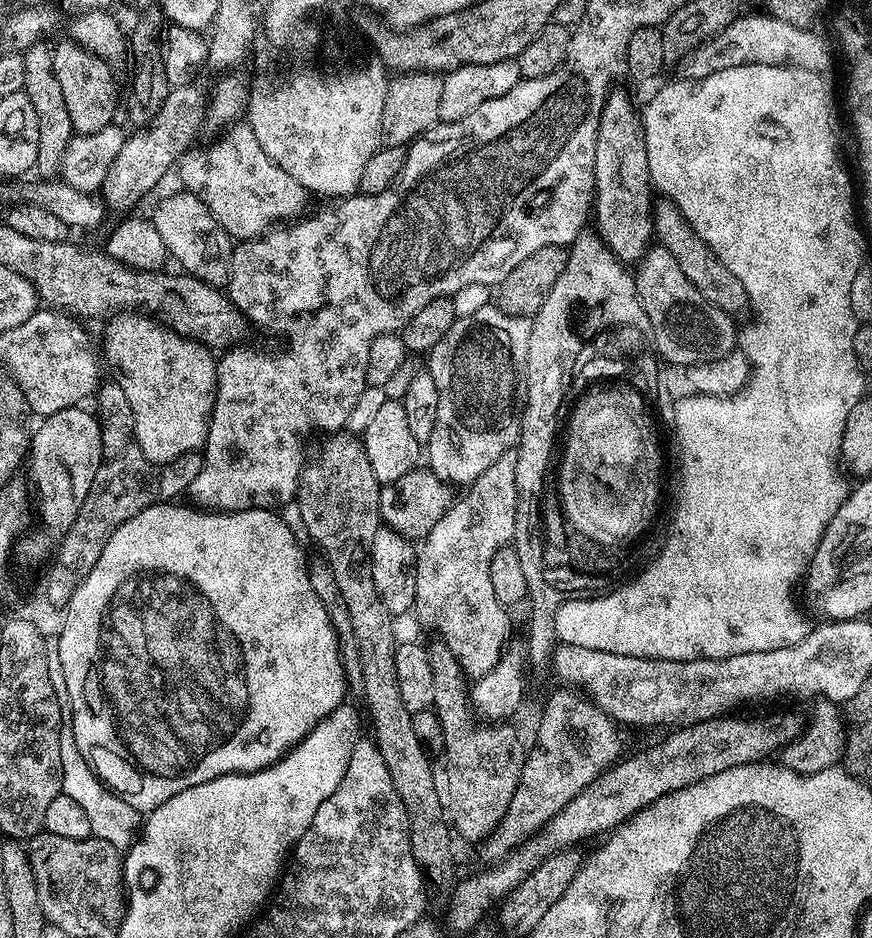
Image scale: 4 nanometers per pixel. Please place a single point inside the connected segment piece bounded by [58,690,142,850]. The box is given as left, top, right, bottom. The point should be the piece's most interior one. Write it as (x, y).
(112, 819)

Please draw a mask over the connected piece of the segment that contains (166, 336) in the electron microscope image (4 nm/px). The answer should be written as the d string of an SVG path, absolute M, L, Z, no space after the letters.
M142 315L146 316L140 316L137 320L107 321L109 324L104 328L104 356L112 367L111 379L122 388L132 411L134 443L152 464L169 465L173 460L187 457L187 452L195 448L196 451L203 449L204 441L208 439L218 360L198 341L178 335L173 328L151 315Z

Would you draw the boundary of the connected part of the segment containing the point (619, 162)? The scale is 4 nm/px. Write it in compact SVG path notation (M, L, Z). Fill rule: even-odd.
M609 91L604 97L604 109L600 115L594 150L594 175L596 176L595 231L617 260L639 261L648 250L654 236L652 227L654 189L648 179L644 122L638 111L638 104L636 108L635 102L624 92Z

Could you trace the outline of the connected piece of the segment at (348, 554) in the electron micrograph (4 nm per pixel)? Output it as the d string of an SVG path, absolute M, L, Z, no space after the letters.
M336 434L329 435L325 439L328 441L320 448L320 457L303 465L296 500L306 522L307 539L321 548L317 549L327 560L330 570L334 570L338 590L349 611L358 663L361 665L363 682L360 691L364 694L372 720L372 738L390 770L396 793L407 810L411 852L423 869L448 874L449 849L454 845L452 830L446 823L441 793L439 796L436 790L431 759L415 737L412 713L404 706L400 696L395 664L398 638L392 630L394 620L380 602L370 563L374 534L382 527L382 486L374 478L374 470L370 470L370 458L363 443L357 437L356 440L352 436L344 436L341 440L338 437Z

